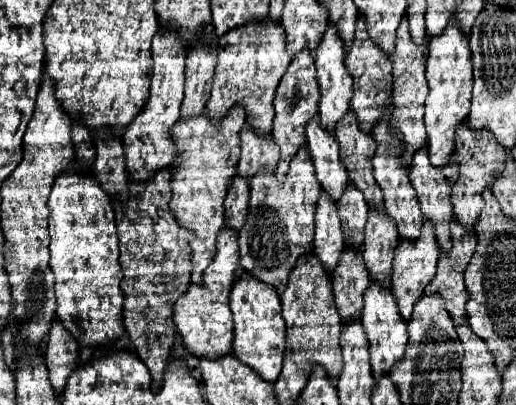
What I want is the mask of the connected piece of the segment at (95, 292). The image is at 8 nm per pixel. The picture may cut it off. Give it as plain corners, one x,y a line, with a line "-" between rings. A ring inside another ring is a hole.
73,165
57,175
51,195
47,201
49,207
49,235
51,235
51,271
55,273
55,295
57,295
57,317
63,321
65,329
81,345
111,345
123,335
123,293
119,283
123,271
119,265
119,237
115,229
115,213
111,197
97,185
95,175
77,175

